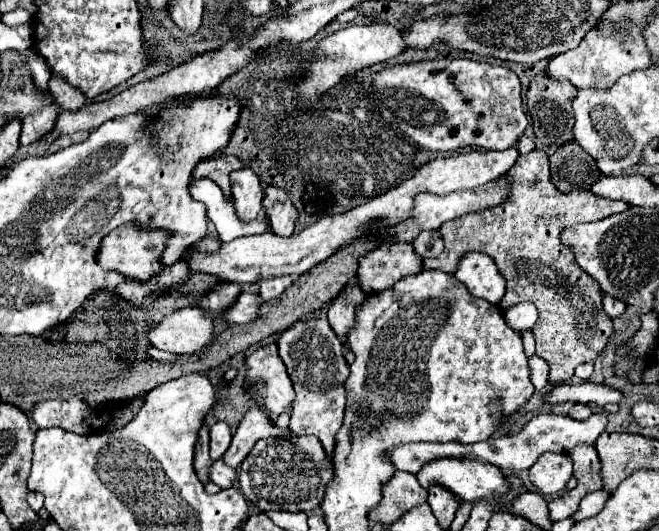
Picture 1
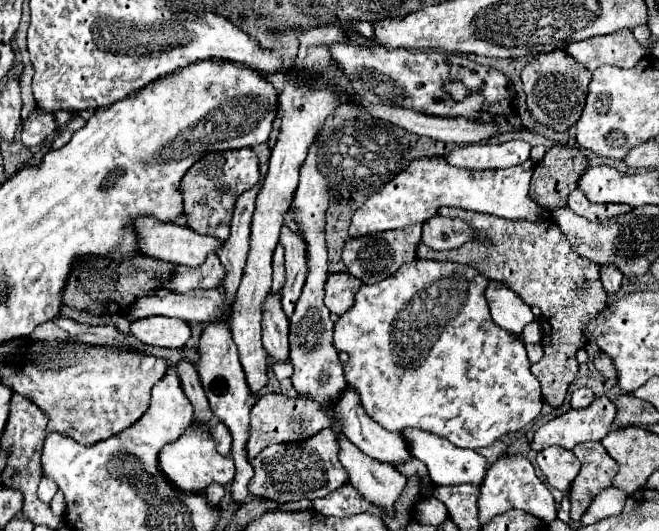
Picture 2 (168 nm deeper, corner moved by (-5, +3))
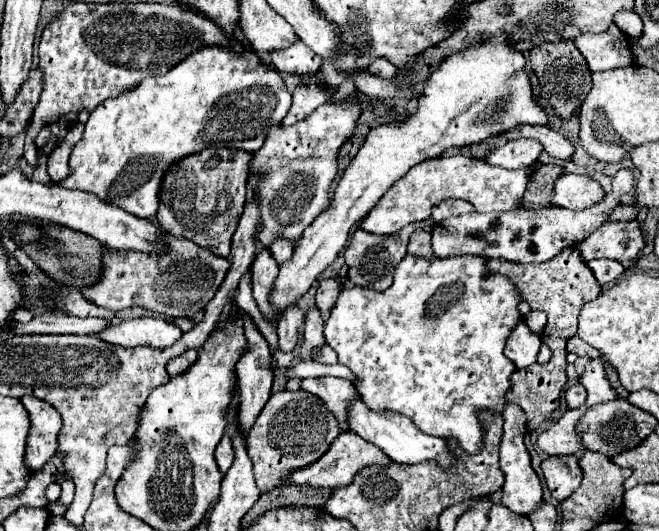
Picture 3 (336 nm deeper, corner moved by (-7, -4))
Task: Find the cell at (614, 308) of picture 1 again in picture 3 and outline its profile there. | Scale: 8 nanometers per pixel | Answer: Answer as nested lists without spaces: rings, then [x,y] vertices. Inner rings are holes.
[[[592,260],[592,262],[588,262],[588,266],[592,268],[592,272],[600,284],[610,284],[610,282],[618,280],[626,270],[616,260]]]

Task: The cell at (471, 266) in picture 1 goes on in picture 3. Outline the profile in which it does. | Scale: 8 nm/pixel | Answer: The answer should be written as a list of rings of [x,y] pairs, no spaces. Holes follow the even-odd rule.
[[[518,322],[516,328],[512,328],[512,336],[506,342],[506,356],[516,364],[516,368],[526,368],[536,362],[536,354],[542,346],[542,340],[538,334],[534,334],[526,322]]]

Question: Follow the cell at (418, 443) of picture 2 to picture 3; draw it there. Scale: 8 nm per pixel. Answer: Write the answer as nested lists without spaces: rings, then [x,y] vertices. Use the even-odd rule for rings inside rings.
[[[356,400],[356,402],[352,402],[352,408],[348,412],[348,424],[350,424],[352,432],[362,436],[370,444],[378,446],[394,462],[418,464],[418,462],[424,462],[424,460],[434,460],[434,462],[438,462],[440,468],[450,468],[452,464],[456,464],[456,456],[452,454],[452,450],[450,450],[450,446],[444,438],[436,438],[436,436],[428,436],[428,434],[420,432],[412,424],[412,420],[408,420],[406,416],[398,416],[398,414],[380,416],[376,412],[368,410],[362,400]]]

